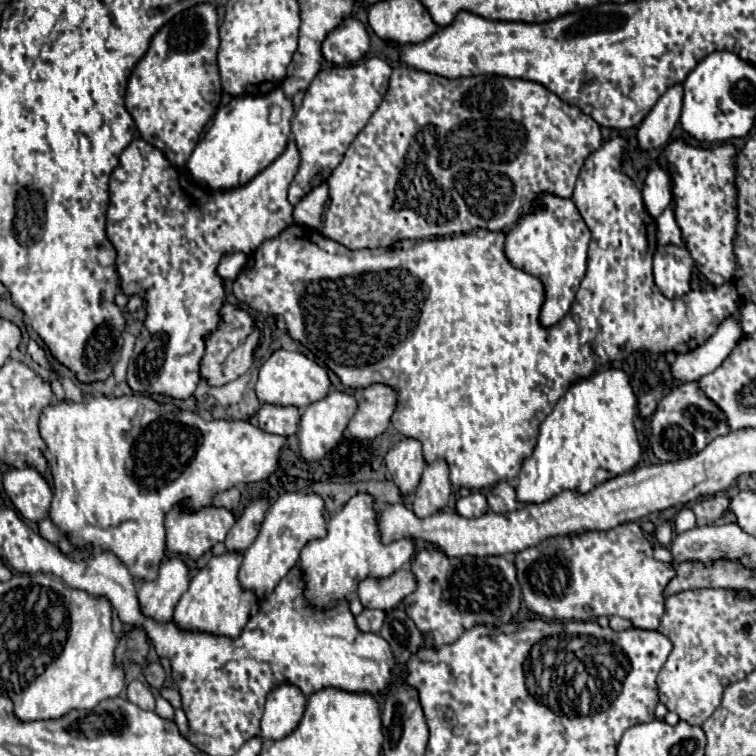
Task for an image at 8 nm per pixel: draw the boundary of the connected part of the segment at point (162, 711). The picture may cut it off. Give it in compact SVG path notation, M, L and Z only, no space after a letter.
M160 694L156 696L156 714L162 716L162 718L168 718L168 720L172 720L172 716L174 716L174 708L172 708L170 702L164 700Z

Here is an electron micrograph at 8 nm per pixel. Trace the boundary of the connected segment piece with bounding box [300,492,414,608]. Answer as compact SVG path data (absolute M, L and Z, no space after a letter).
M354 494L340 512L328 522L328 534L320 540L312 540L300 554L300 568L306 580L306 598L312 606L336 606L348 594L356 592L356 584L364 578L386 578L410 562L414 554L414 540L402 538L390 544L382 544L378 532L378 512L374 508L376 498L372 494Z

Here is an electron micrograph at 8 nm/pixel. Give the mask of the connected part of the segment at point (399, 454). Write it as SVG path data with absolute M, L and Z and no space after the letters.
M402 438L394 448L388 450L384 460L400 492L414 494L414 488L418 486L418 480L426 466L422 444L416 438Z

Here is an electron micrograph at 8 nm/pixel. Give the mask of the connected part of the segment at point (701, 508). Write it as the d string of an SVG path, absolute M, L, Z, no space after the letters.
M716 494L712 498L702 498L694 504L690 504L690 510L696 514L698 526L736 522L736 516L730 512L730 496L728 494Z

